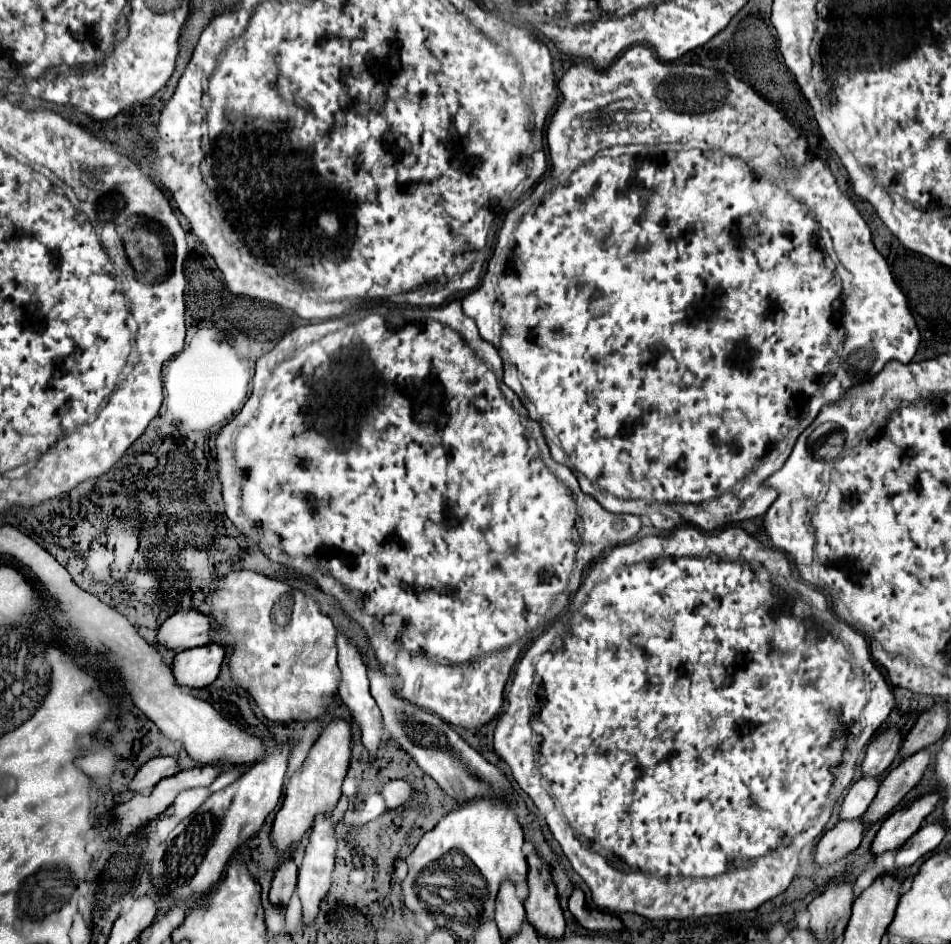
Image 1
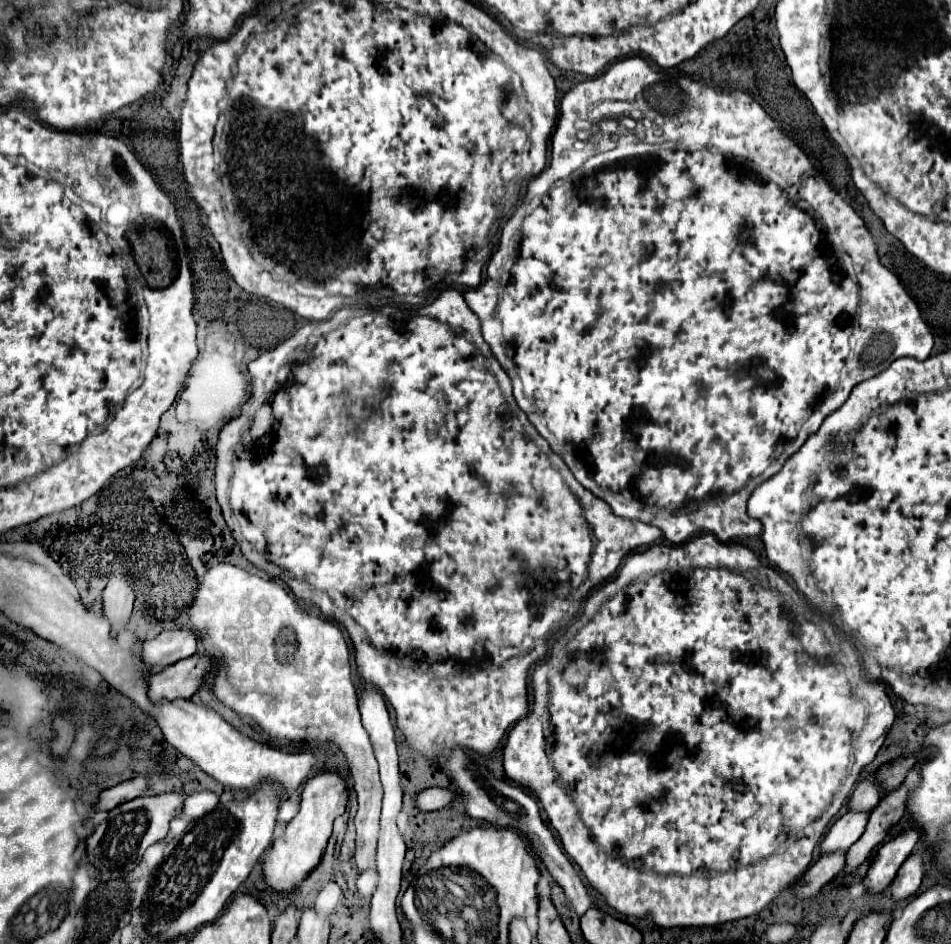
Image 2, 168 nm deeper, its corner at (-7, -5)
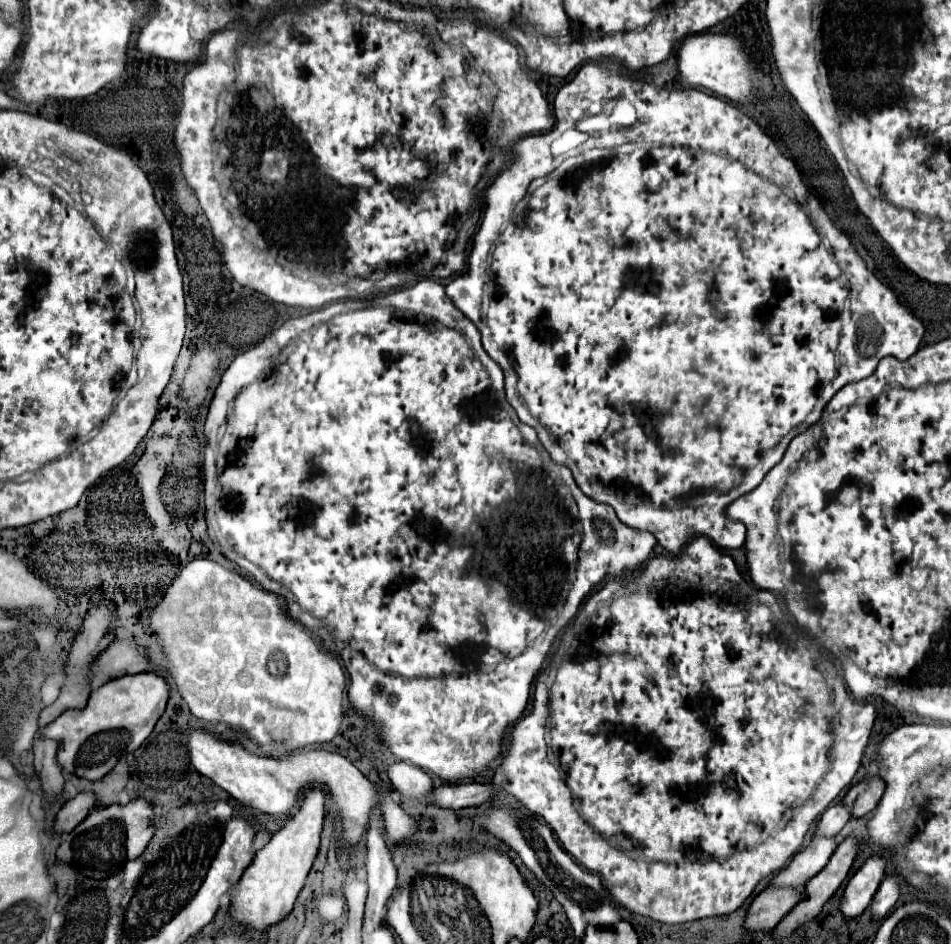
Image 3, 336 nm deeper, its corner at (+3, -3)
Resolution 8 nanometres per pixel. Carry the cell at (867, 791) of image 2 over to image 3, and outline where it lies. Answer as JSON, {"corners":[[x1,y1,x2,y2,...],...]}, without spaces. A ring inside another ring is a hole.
{"corners":[[838,802,822,814,814,836,836,836,848,820,850,820,850,808,846,808,842,802]]}

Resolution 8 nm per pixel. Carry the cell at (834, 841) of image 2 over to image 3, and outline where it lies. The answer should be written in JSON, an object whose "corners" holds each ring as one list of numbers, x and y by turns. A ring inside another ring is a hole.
{"corners":[[812,838,808,848,800,850,792,858,792,862,770,880,768,886,790,886,790,888,804,886,812,876,816,876,826,866,834,850,836,850,834,838]]}

